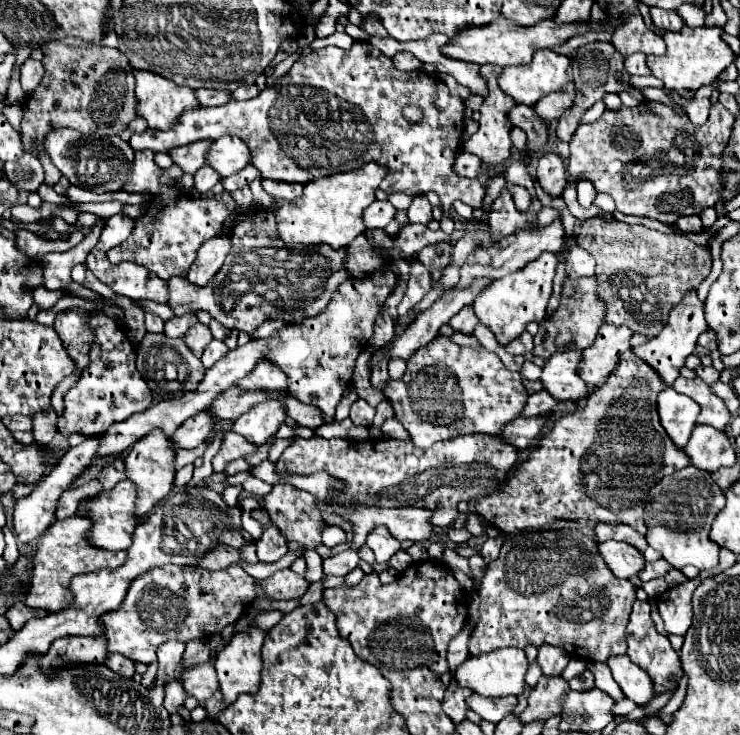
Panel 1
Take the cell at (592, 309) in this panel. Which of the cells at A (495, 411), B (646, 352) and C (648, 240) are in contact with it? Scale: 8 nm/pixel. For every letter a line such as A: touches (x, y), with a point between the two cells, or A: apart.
A: apart
B: apart
C: touches (601, 297)

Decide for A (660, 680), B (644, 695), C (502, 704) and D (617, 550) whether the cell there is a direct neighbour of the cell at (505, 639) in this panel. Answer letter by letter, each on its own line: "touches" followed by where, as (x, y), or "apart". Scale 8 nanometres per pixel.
A: touches (626, 627)
B: touches (615, 655)
C: apart
D: touches (609, 565)

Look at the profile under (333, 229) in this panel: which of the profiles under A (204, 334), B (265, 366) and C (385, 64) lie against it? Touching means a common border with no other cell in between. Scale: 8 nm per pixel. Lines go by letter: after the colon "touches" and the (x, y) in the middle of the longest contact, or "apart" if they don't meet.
A: apart
B: apart
C: touches (350, 170)

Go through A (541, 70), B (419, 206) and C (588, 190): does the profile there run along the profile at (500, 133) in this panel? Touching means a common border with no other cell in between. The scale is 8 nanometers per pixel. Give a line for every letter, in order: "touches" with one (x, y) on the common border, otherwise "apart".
A: touches (503, 90)
B: apart
C: apart

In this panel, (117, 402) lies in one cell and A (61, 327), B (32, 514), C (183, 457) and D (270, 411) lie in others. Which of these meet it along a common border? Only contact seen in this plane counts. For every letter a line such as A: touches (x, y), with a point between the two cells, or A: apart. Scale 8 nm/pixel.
A: touches (93, 344)
B: touches (95, 434)
C: apart
D: apart

